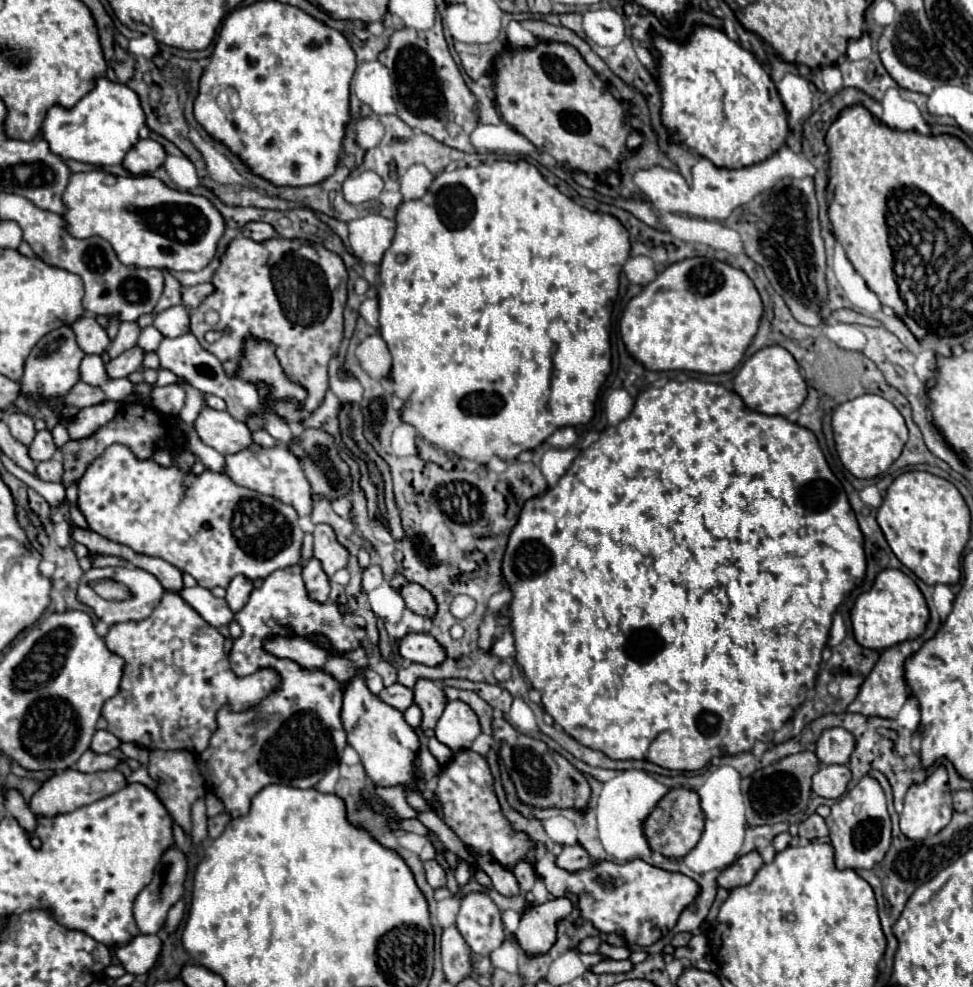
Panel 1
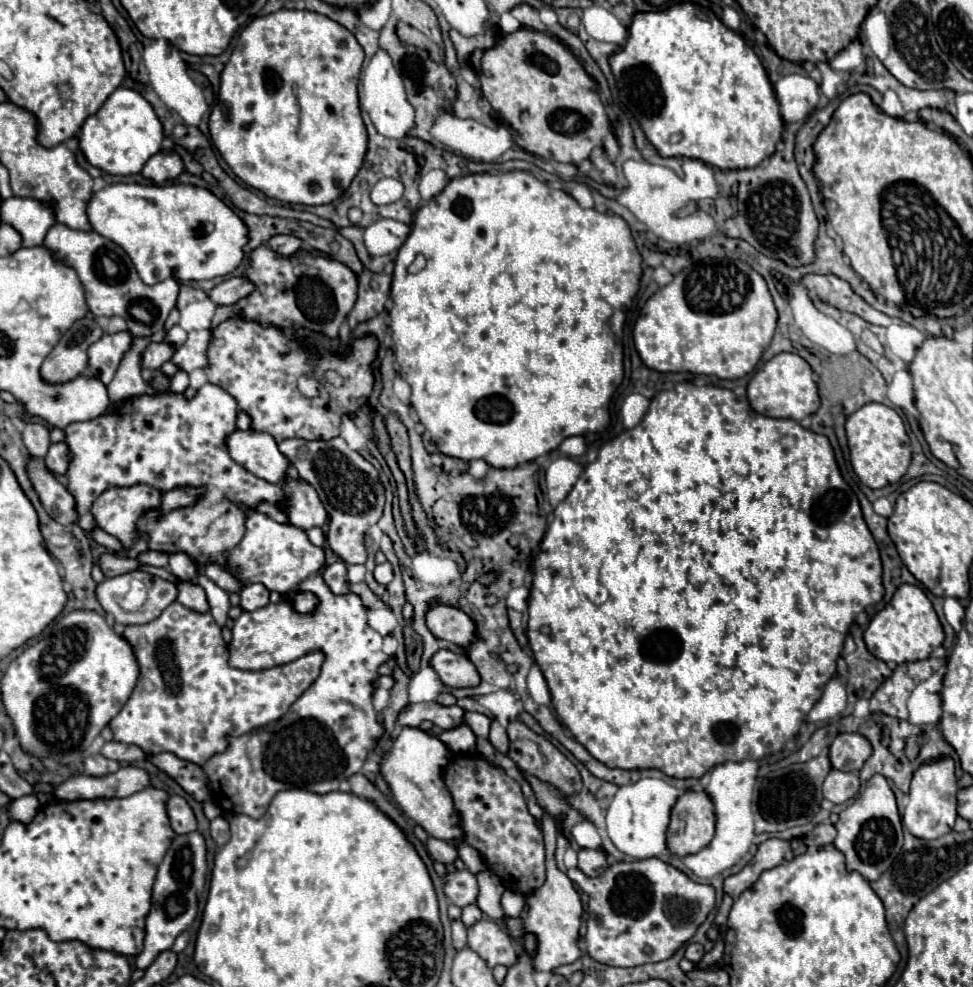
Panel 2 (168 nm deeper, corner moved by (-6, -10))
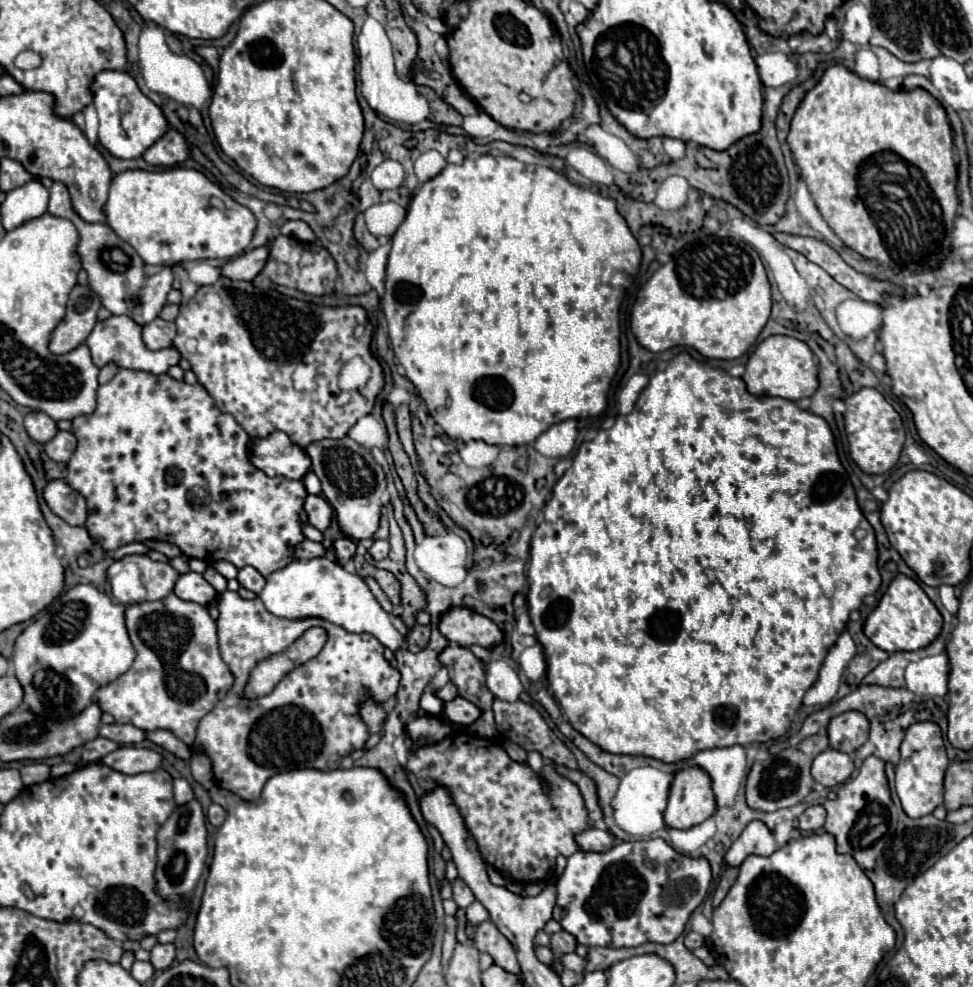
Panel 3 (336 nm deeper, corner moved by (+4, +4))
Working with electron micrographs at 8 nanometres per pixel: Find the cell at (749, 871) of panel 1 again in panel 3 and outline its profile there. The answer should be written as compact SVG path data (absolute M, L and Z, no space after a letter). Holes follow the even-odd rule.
M753 820L747 824L743 834L733 842L733 846L725 854L725 864L727 866L739 866L747 856L757 854L757 856L771 856L773 852L779 850L779 844L775 842L771 830L767 824Z

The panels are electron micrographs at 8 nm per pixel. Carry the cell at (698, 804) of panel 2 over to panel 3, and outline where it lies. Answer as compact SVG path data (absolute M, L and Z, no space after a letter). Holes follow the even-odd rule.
M693 766L675 774L665 810L665 824L669 828L693 828L713 816L715 810L711 778L703 770Z

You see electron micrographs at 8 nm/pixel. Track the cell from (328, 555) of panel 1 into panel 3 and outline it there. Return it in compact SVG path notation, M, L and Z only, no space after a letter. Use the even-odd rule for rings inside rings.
M349 436L337 440L311 442L303 450L311 458L313 474L321 480L325 500L331 504L331 508L335 508L335 518L341 532L355 542L371 538L379 526L381 496L387 486L385 474L371 456L371 452L359 446Z

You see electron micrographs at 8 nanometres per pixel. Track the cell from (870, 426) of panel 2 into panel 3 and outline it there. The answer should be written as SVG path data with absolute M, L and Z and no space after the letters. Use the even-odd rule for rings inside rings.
M861 388L859 392L851 394L845 398L845 406L847 410L843 418L851 458L865 474L885 474L899 460L905 442L905 430L899 414L875 388Z

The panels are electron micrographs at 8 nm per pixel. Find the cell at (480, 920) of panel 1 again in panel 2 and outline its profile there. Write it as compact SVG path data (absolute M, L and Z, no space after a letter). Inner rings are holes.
M483 918L475 926L469 928L469 948L477 952L491 968L497 964L503 964L511 968L517 962L517 950L515 944L507 934L503 934L503 928L489 920Z

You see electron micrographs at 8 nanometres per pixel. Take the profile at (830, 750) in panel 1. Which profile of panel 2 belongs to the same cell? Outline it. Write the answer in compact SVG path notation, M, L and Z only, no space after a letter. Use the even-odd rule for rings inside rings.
M857 732L839 734L829 750L831 766L843 772L859 772L865 760L871 756L873 748L869 740Z

